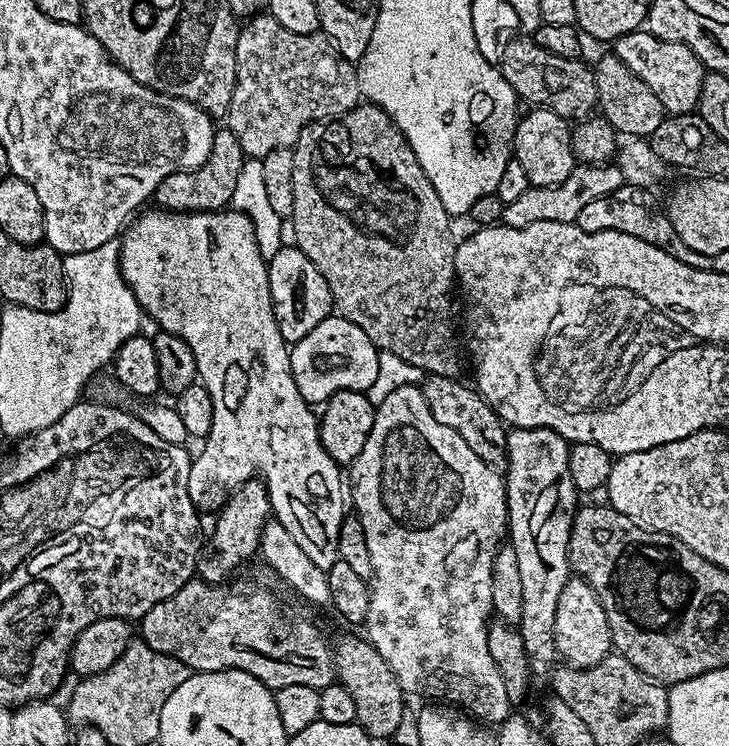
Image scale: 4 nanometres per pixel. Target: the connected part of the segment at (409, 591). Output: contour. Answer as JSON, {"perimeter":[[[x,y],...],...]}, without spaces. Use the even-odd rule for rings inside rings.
{"perimeter":[[[406,384],[395,390],[381,405],[376,406],[374,426],[370,426],[370,438],[366,438],[366,446],[362,446],[362,454],[350,465],[352,472],[352,488],[350,484],[350,504],[354,514],[362,522],[362,531],[366,534],[366,550],[370,550],[370,566],[372,578],[370,587],[370,610],[366,610],[366,618],[362,625],[363,635],[369,644],[386,658],[386,666],[394,670],[394,678],[398,678],[398,686],[409,696],[425,696],[428,702],[443,702],[457,709],[465,708],[469,717],[475,718],[485,726],[499,726],[508,719],[514,705],[508,700],[506,685],[502,682],[502,674],[498,674],[498,666],[494,666],[494,658],[490,658],[488,649],[488,625],[493,615],[490,598],[490,578],[494,570],[496,549],[501,547],[508,530],[508,496],[504,492],[505,477],[497,469],[478,458],[467,446],[465,439],[455,433],[449,426],[438,424],[434,414],[430,412],[426,398],[415,384]]]}

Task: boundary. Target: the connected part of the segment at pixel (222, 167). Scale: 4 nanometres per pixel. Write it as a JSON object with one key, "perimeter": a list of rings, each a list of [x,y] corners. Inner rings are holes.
{"perimeter":[[[227,126],[217,127],[212,133],[212,149],[206,162],[188,172],[175,172],[162,178],[156,187],[155,207],[166,212],[218,212],[227,209],[234,198],[234,186],[245,159],[242,146],[238,146],[238,138],[234,138],[232,131]]]}

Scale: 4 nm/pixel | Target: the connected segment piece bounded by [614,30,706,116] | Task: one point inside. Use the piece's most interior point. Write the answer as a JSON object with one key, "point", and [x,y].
{"point":[675,75]}

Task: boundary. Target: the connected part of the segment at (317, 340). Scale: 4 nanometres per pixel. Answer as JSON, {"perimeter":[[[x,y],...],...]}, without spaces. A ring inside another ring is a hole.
{"perimeter":[[[333,314],[328,316],[306,338],[291,345],[292,373],[298,386],[298,394],[306,403],[313,406],[323,405],[336,392],[344,388],[365,390],[377,377],[379,351],[366,338],[363,330],[358,330],[354,322],[344,316]]]}

